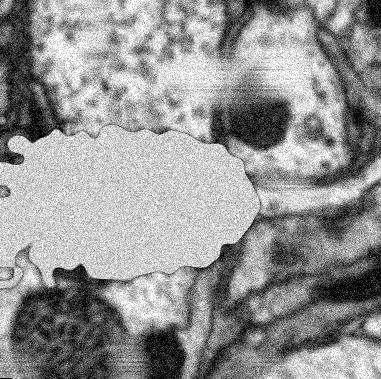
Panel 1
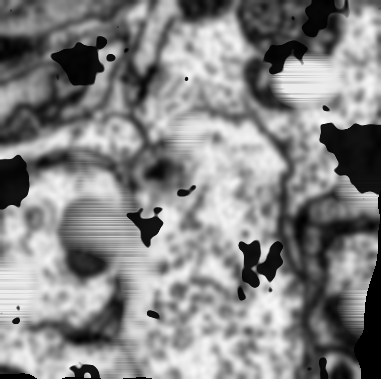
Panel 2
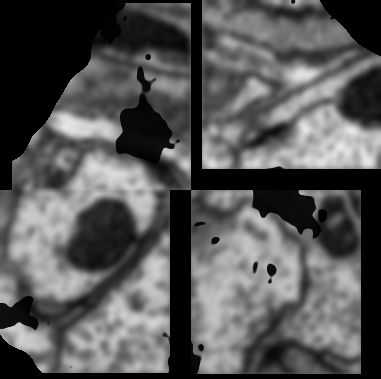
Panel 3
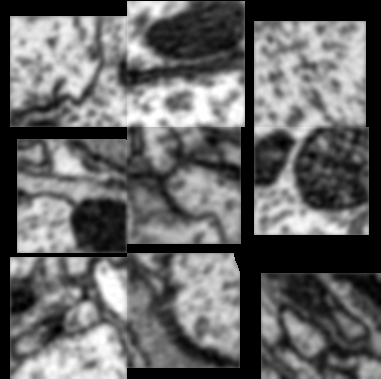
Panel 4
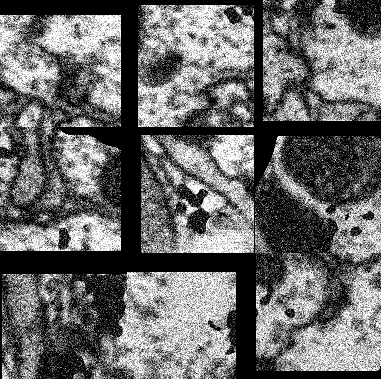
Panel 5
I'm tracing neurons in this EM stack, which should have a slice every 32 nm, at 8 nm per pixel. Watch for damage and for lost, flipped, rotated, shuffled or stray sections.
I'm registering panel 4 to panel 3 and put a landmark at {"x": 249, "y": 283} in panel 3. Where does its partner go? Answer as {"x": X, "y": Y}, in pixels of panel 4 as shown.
{"x": 49, "y": 60}

